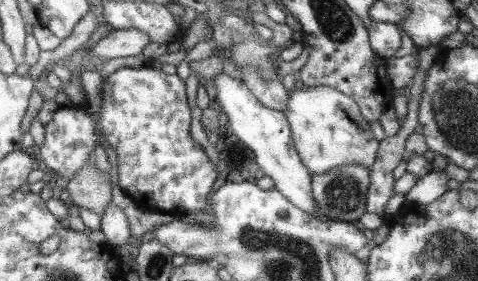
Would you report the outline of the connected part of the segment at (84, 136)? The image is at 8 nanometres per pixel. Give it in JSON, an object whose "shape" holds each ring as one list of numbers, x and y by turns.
{"shape":[[86,103,79,105,64,105,55,111,51,120,44,127,44,142,39,147,40,159,45,163,49,175,55,175,59,181,66,181,76,173,85,161,92,156,95,139,92,117,86,112]]}

